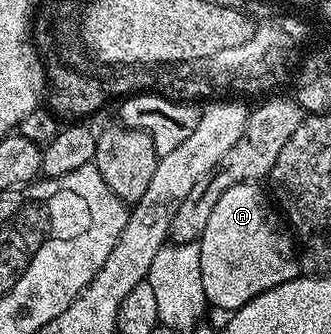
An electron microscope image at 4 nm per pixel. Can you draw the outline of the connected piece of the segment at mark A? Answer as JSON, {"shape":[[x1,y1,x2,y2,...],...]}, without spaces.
{"shape":[[251,182,224,190,220,202,208,214,202,239,197,241,207,305,233,310,252,302,264,290,295,280,300,274,295,237,276,211,271,197,258,188,261,187]]}

